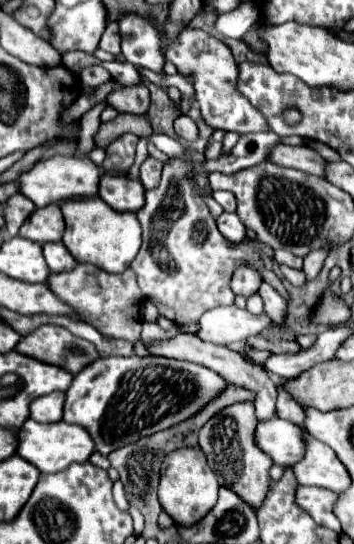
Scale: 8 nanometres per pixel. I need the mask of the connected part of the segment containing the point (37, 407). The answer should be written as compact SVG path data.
M64 391L42 395L40 399L34 399L30 403L30 417L38 423L56 423L62 419L64 409Z

